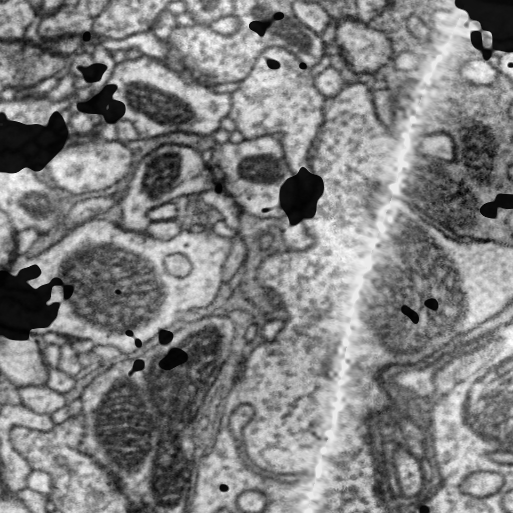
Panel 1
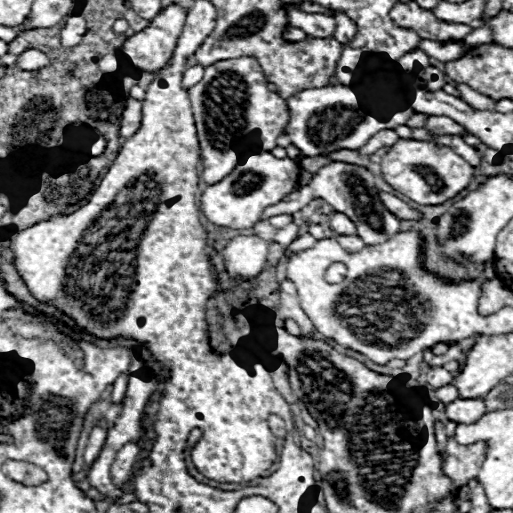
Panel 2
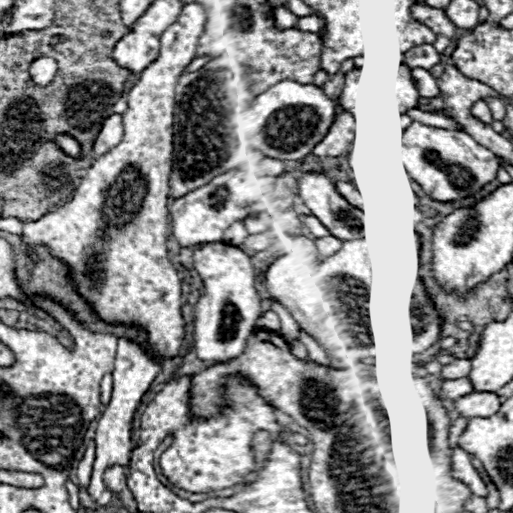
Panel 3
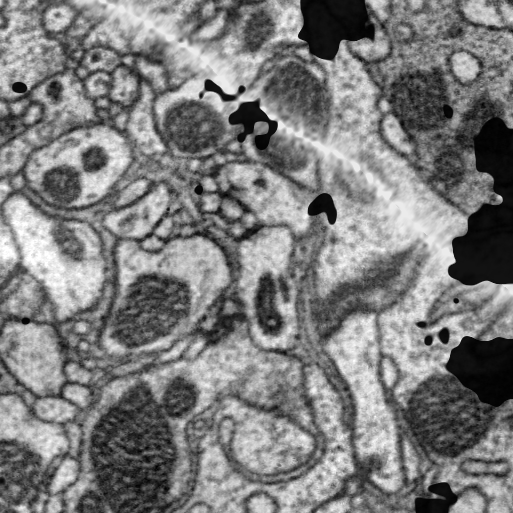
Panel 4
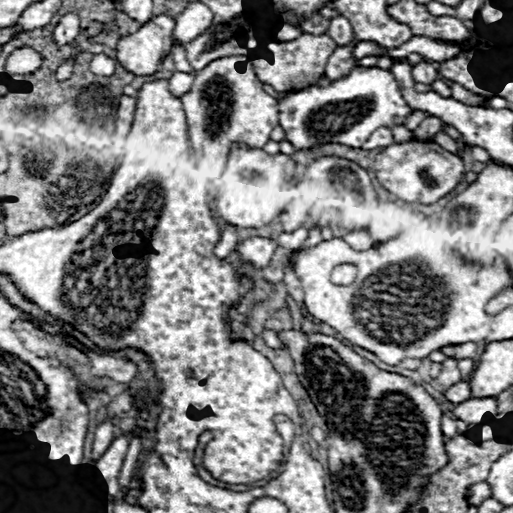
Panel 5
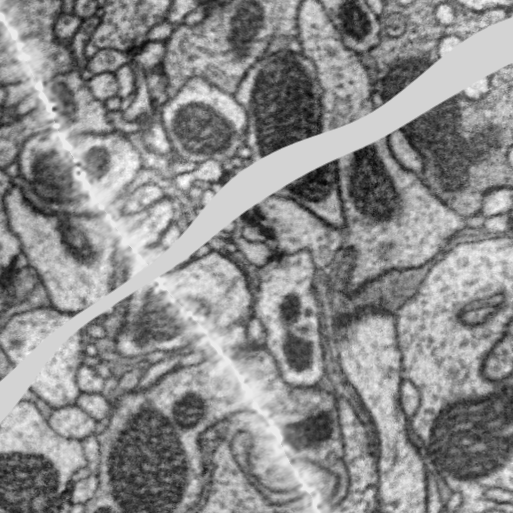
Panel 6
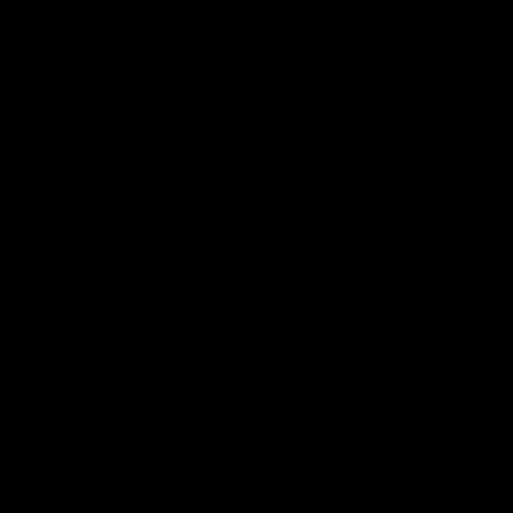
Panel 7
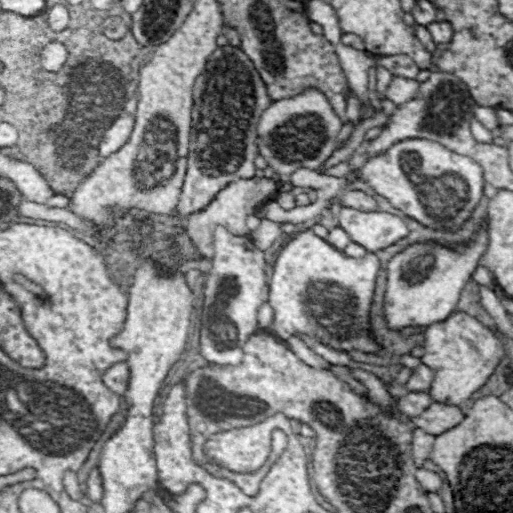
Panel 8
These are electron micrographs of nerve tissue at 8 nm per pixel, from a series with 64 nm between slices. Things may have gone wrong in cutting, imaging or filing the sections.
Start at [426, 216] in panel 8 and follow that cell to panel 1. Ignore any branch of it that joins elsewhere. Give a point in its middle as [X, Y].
[84, 164]

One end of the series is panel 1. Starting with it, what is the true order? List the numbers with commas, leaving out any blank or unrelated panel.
1, 5, 2, 3, 4, 6, 8

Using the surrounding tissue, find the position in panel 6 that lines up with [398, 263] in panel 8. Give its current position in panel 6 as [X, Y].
[108, 245]

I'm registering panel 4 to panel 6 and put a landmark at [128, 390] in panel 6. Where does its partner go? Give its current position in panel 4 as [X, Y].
[119, 384]

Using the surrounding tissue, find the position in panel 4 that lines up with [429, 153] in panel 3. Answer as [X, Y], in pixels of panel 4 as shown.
[93, 156]

